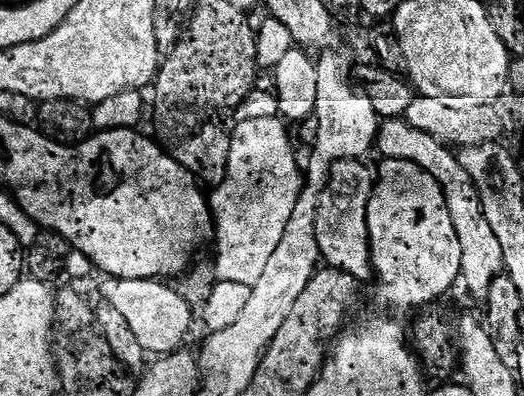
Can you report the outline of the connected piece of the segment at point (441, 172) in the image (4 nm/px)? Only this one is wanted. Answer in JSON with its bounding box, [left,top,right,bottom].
[377,119,504,299]

